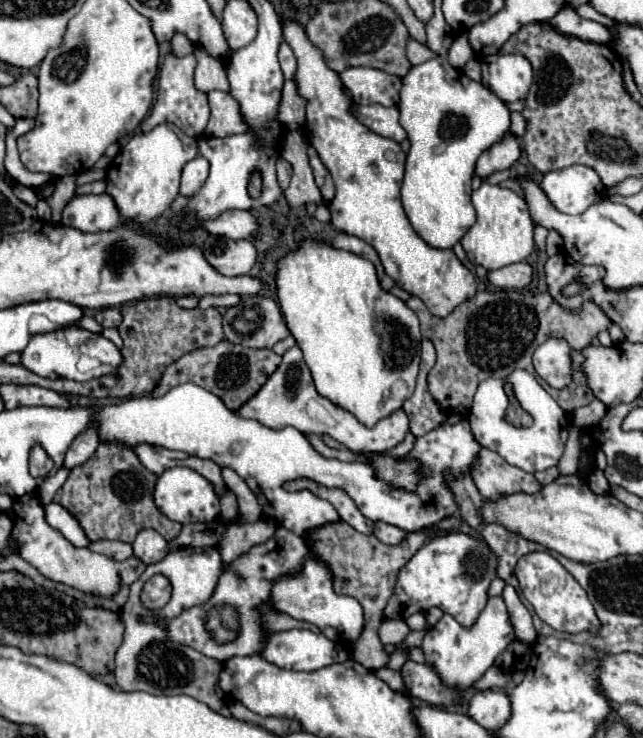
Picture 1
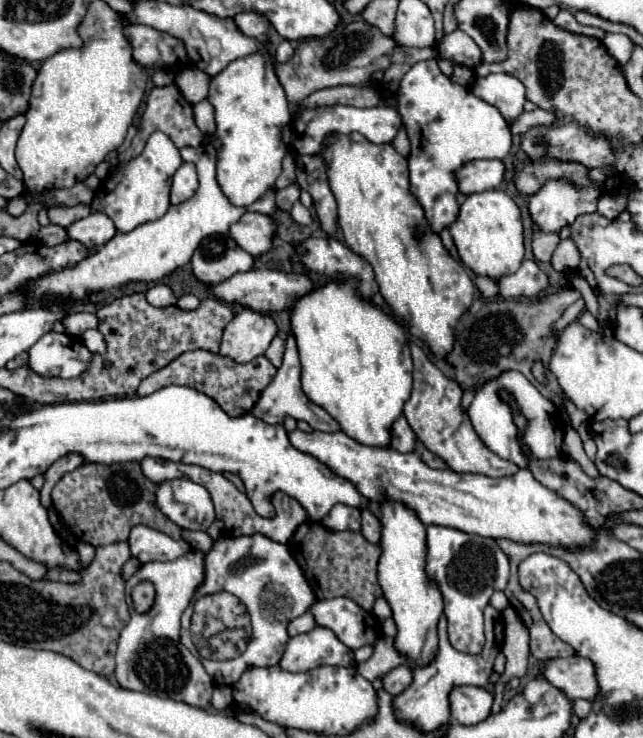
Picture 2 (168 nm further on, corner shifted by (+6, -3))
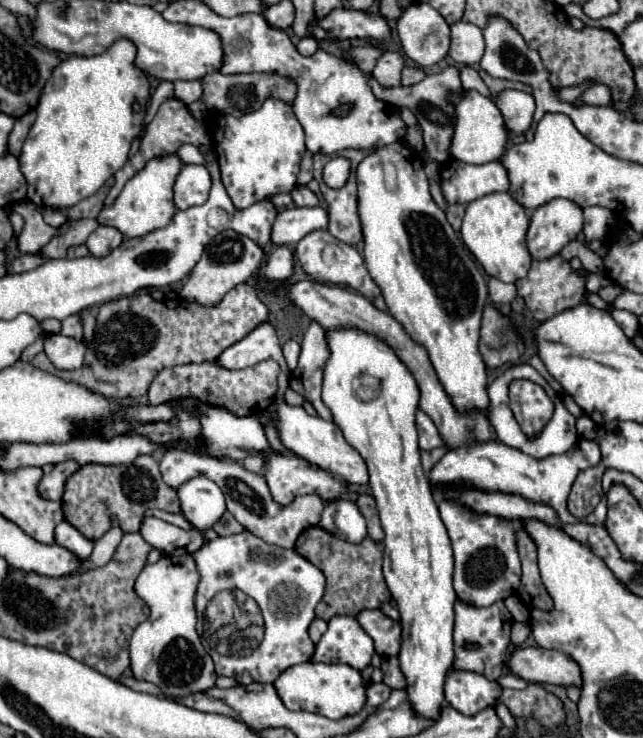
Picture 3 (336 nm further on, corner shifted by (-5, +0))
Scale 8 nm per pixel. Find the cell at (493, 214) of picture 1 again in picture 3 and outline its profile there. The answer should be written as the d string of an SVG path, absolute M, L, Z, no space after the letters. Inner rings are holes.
M493 192L467 204L461 238L489 276L499 278L501 282L515 282L523 278L531 266L531 254L525 246L527 228L529 218L513 196L509 192Z

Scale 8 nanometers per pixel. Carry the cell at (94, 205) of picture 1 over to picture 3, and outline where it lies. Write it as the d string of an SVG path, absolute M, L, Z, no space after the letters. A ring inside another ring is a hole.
M99 226L87 240L87 248L93 256L103 258L123 242L123 234L111 226Z

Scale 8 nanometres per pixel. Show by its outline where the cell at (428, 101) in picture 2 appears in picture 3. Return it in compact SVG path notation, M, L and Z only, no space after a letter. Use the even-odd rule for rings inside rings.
M463 92L453 96L453 100L455 100L457 124L455 124L453 144L451 144L451 156L469 164L485 164L497 160L505 152L507 128L495 102L477 92Z

